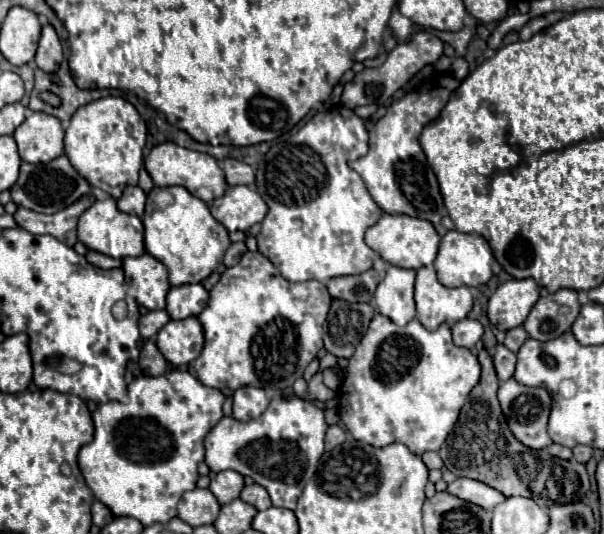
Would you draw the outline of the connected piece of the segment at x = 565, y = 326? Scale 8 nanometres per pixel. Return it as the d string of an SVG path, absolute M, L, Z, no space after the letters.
M560 289L538 299L524 323L524 329L538 341L556 339L572 327L578 311L578 291Z

